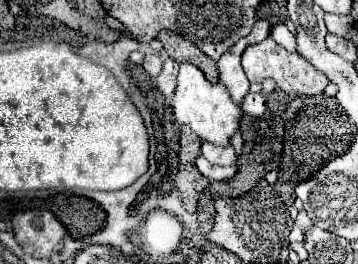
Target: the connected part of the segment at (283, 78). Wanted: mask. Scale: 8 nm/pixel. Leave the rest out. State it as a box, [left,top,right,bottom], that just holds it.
[243,37,327,97]

